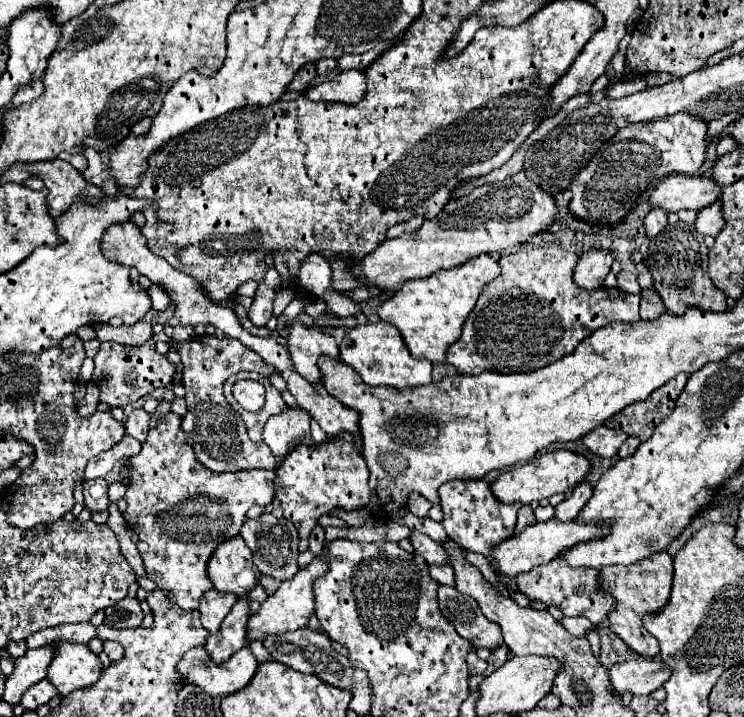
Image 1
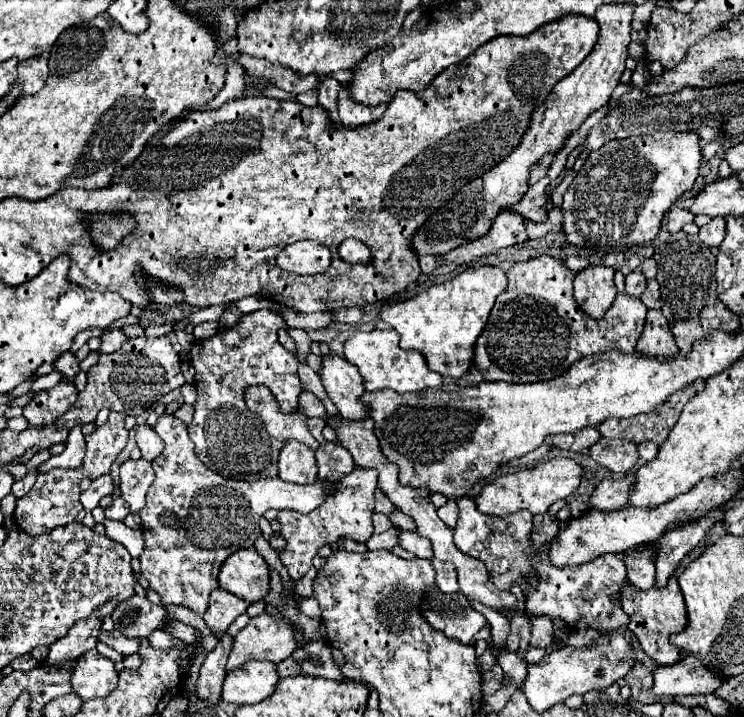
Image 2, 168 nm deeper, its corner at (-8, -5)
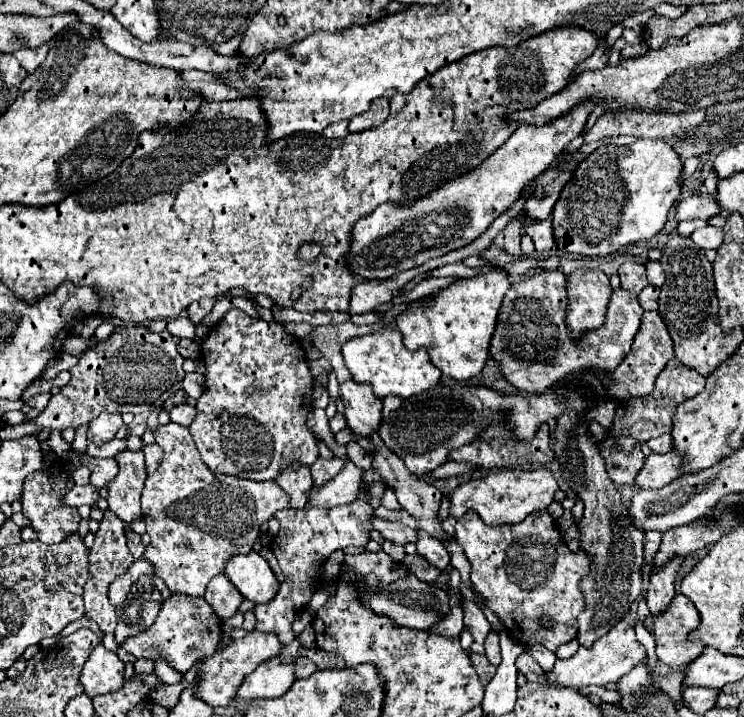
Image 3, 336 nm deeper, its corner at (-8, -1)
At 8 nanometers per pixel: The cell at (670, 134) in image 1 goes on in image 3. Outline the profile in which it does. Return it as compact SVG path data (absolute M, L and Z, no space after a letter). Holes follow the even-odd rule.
M638 139L628 147L598 147L578 165L554 205L556 245L574 255L612 255L628 243L652 239L682 193L680 177L682 161L664 141Z

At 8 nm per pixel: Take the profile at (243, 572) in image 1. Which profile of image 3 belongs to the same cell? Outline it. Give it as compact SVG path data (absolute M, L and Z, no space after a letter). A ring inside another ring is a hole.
M256 551L232 557L224 567L224 575L252 603L268 603L280 587L270 565Z

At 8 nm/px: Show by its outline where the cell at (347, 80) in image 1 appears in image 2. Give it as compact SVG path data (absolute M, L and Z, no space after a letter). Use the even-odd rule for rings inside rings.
M342 87L340 89L340 97L338 97L338 113L340 113L340 119L344 123L346 129L358 129L362 125L368 125L368 123L374 123L378 121L384 111L388 109L388 105L378 105L378 107L364 107L360 103L354 103L348 89Z

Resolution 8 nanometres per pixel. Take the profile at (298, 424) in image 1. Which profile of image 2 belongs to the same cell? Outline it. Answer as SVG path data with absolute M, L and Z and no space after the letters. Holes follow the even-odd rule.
M288 441L280 453L278 459L280 473L278 477L288 483L298 483L298 485L308 485L316 481L316 461L314 461L314 451L308 449L306 445L300 445L298 441Z

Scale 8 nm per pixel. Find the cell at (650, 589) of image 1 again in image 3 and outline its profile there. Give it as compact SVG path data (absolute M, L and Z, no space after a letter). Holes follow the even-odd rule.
M676 593L672 599L672 605L668 605L666 613L660 613L656 617L652 617L652 613L644 619L644 627L652 633L654 641L656 641L656 655L662 663L670 665L672 669L684 669L692 659L696 659L702 649L704 643L688 643L688 633L694 631L700 625L700 617L696 607L692 605L692 601L684 595L684 593Z

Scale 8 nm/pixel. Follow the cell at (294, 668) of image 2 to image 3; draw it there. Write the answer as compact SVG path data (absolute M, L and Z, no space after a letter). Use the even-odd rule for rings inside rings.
M296 657L296 661L294 661L294 675L296 675L298 679L308 677L308 675L312 675L314 671L316 671L316 665L314 665L308 657Z

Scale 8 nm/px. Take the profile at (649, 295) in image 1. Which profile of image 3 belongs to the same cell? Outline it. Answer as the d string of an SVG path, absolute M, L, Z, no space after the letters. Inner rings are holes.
M658 311L644 313L642 325L640 325L640 329L634 337L634 343L632 343L630 355L626 355L626 359L608 375L612 397L616 397L620 401L626 401L626 399L632 399L632 397L642 397L646 393L652 393L656 377L664 369L664 365L668 365L668 361L674 359L674 349L672 347L674 345L672 345L670 333L666 329L662 317L658 315Z

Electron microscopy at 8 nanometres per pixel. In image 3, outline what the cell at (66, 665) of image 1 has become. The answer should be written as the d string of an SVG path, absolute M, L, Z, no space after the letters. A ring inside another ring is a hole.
M98 645L84 663L80 681L88 697L118 691L124 683L124 663L116 653Z

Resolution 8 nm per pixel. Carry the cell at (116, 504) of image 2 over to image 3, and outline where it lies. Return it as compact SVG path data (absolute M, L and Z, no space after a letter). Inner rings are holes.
M106 509L104 519L100 523L100 529L96 533L96 541L92 545L90 557L88 557L88 561L90 561L90 579L86 581L83 593L85 616L92 619L92 621L96 621L104 633L114 633L114 629L116 629L116 611L114 611L114 607L108 599L109 586L118 575L124 575L128 571L128 567L132 565L132 561L134 561L128 547L126 547L124 533L126 533L126 523L120 521L116 517L116 513Z

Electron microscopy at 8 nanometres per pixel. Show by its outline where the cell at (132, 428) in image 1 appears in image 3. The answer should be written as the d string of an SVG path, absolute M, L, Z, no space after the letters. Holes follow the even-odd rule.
M152 443L152 445L144 445L142 451L146 455L146 469L148 469L148 475L150 475L158 469L158 465L162 461L162 449L156 443Z

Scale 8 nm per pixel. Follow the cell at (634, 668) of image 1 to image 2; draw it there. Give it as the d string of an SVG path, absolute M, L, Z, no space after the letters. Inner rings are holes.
M696 655L684 657L680 663L670 667L654 669L654 687L656 697L678 697L678 695L696 695L696 693L714 693L724 683L724 677L710 671Z

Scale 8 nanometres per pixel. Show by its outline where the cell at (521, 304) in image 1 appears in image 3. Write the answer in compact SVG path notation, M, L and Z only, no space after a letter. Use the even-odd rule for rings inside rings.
M538 269L538 273L530 277L516 279L504 295L496 329L490 341L490 359L494 359L494 363L500 367L502 377L516 389L542 391L552 387L568 373L582 369L604 369L610 373L630 353L630 345L634 333L638 333L640 329L644 309L640 307L634 293L628 293L622 287L614 289L604 325L592 331L584 331L580 339L570 337L566 313L566 275L558 269Z

